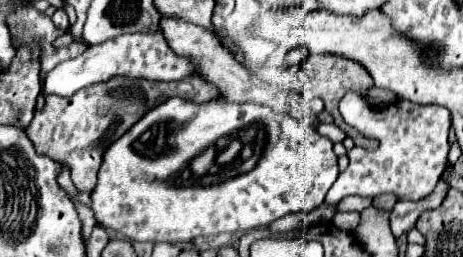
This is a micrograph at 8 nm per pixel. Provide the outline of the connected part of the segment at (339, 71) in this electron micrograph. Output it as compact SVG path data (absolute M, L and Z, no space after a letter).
M310 55L304 63L304 71L312 83L312 89L316 93L316 97L320 97L324 101L324 109L334 117L334 125L338 125L358 147L364 147L364 149L376 149L378 147L378 141L376 139L370 139L370 137L364 137L362 133L358 133L354 127L346 125L338 113L338 103L340 99L344 97L344 93L358 93L362 97L368 97L368 89L374 85L370 73L366 71L364 65L360 65L358 61L352 61L352 59L346 59L346 57L338 57L338 55Z

